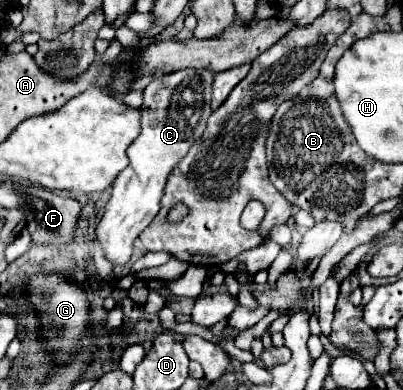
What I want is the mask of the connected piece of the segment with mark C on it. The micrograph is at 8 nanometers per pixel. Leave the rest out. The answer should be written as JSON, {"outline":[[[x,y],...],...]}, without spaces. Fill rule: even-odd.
{"outline":[[[181,69],[157,77],[143,89],[141,105],[141,133],[129,145],[129,165],[117,175],[111,199],[97,225],[99,241],[107,259],[113,265],[129,261],[133,241],[159,213],[163,189],[173,167],[185,157],[195,141],[205,133],[207,119],[211,115],[211,83],[215,75],[207,69]]]}

